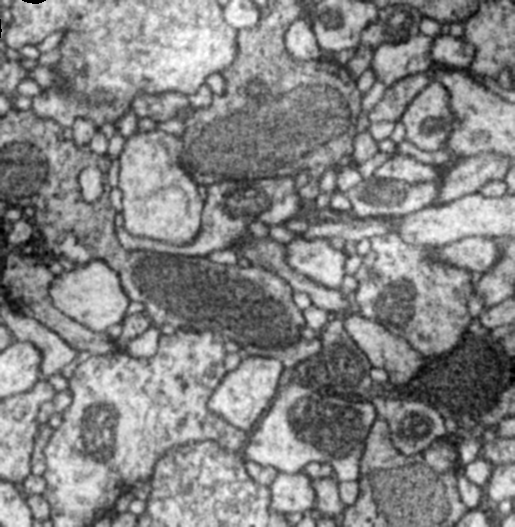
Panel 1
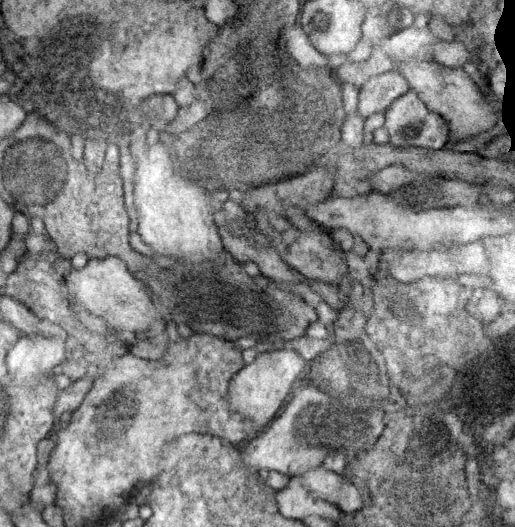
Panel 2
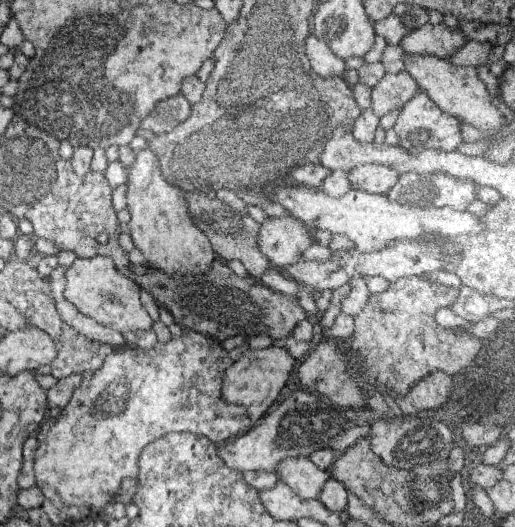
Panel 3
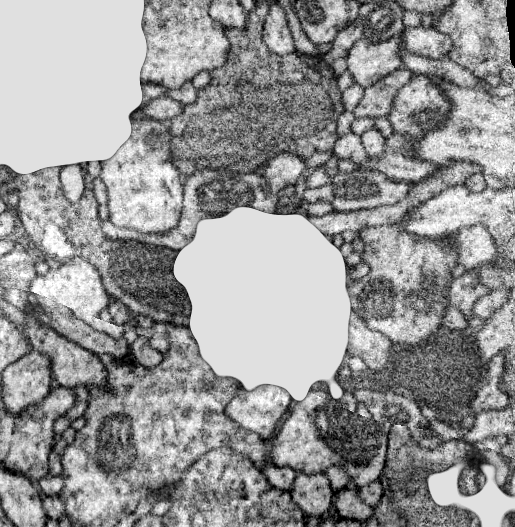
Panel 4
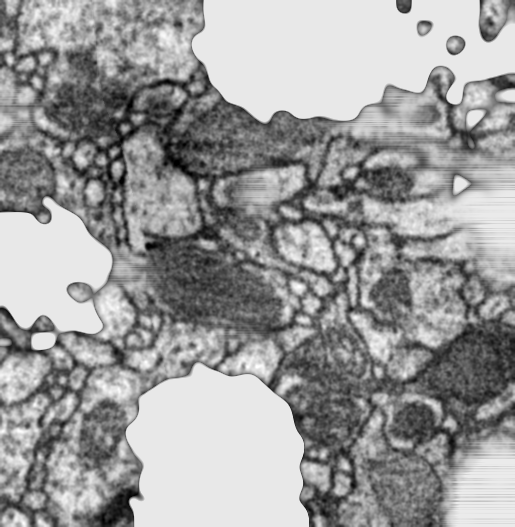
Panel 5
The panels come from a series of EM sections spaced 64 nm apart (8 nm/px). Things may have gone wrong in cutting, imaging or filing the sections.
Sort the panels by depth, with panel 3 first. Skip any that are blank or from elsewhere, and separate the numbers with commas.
3, 2, 5, 1, 4

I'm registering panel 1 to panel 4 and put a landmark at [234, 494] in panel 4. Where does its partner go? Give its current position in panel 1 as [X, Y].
[216, 489]

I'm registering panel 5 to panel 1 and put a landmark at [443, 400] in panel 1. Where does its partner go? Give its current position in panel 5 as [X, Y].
[441, 388]

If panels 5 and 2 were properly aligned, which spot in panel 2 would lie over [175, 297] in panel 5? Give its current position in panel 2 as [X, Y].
[190, 310]

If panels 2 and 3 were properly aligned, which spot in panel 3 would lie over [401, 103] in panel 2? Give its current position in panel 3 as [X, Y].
[414, 104]

